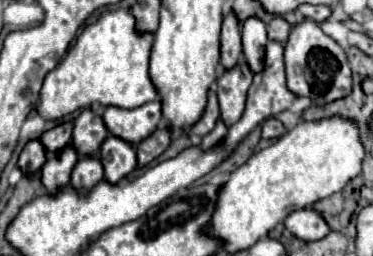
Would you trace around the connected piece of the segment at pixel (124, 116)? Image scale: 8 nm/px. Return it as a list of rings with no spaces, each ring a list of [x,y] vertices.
[[[153,100],[149,104],[143,104],[143,106],[131,108],[131,110],[109,106],[109,108],[105,108],[103,122],[113,136],[135,146],[141,140],[145,140],[145,136],[151,136],[159,128],[161,102]]]

